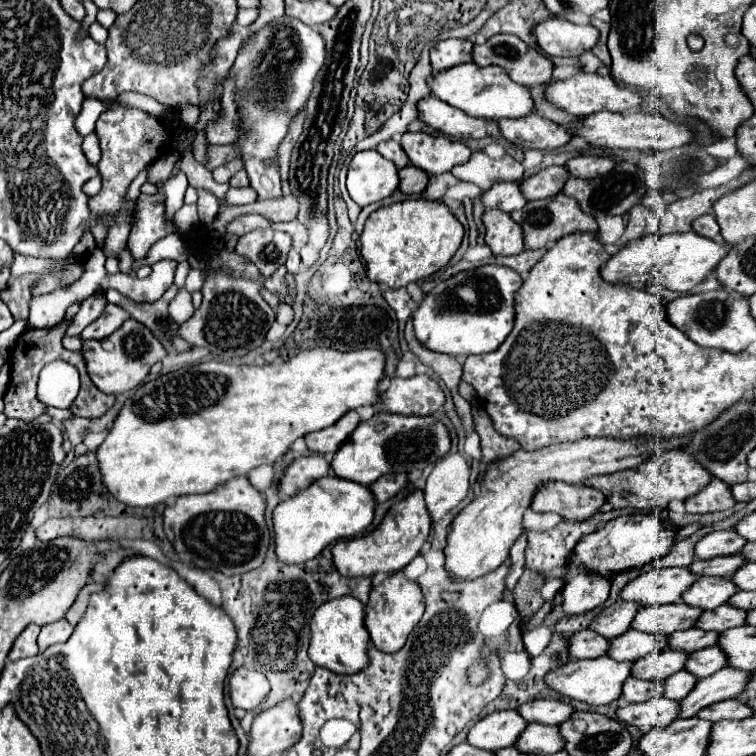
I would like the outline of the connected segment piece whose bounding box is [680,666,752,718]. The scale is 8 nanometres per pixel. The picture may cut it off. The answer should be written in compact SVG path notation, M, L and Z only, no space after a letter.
M726 666L718 672L714 672L712 676L700 680L696 684L696 688L680 702L682 704L680 716L692 718L702 708L706 708L714 702L736 698L744 690L744 684L748 684L748 676L752 676L752 672L740 672L738 668Z

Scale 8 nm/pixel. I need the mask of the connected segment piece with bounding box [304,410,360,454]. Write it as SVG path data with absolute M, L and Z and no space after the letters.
M356 410L346 412L336 424L332 424L332 428L324 428L320 432L310 432L308 436L304 436L306 446L318 454L334 454L350 438L358 422L360 416Z

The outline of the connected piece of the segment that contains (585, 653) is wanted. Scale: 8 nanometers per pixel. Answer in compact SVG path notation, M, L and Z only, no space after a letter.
M580 630L570 638L568 650L572 658L600 658L608 654L608 638L592 630Z

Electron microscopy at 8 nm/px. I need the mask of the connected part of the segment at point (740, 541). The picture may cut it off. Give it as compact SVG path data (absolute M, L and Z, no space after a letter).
M716 530L704 536L696 544L696 556L700 560L712 560L718 556L732 556L738 554L740 548L744 548L748 540L742 536L736 536L736 530Z

